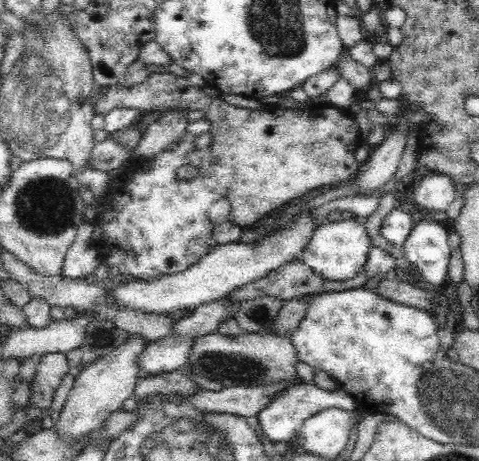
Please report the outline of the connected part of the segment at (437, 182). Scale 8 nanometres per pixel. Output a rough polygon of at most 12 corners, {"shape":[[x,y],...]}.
{"shape":[[418,174],[416,207],[447,212],[459,190],[451,178]]}

